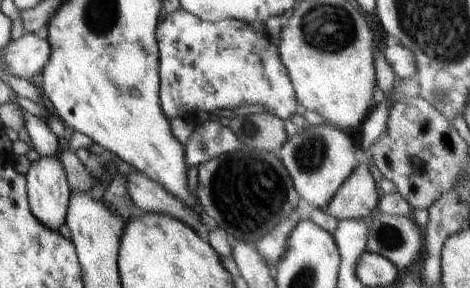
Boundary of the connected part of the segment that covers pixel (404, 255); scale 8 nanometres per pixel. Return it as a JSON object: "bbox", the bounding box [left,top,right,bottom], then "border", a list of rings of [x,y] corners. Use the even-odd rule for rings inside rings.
{"bbox":[366,211,424,271],"border":[[[374,211],[366,220],[367,250],[382,255],[400,271],[414,265],[424,252],[424,237],[412,218]]]}

